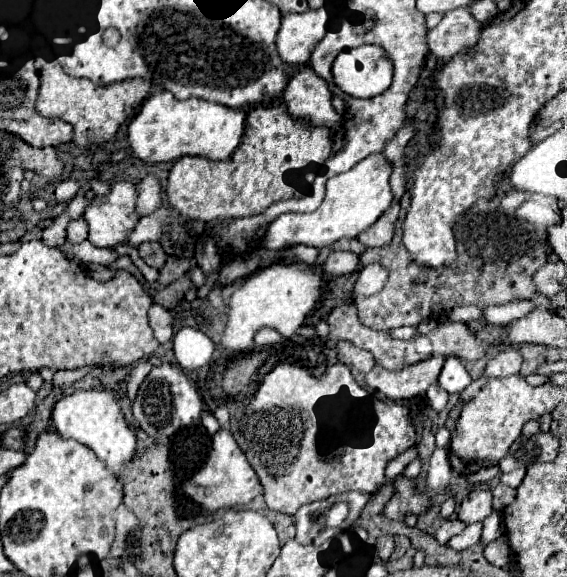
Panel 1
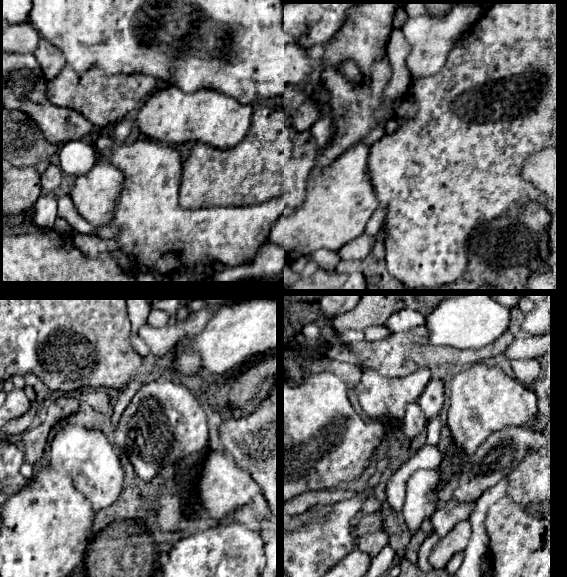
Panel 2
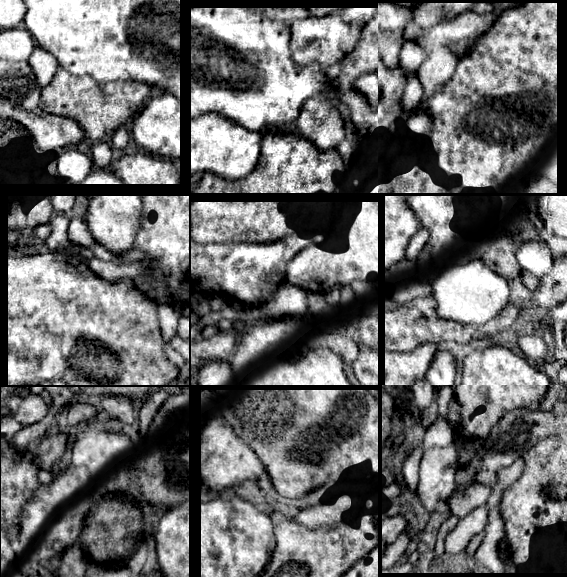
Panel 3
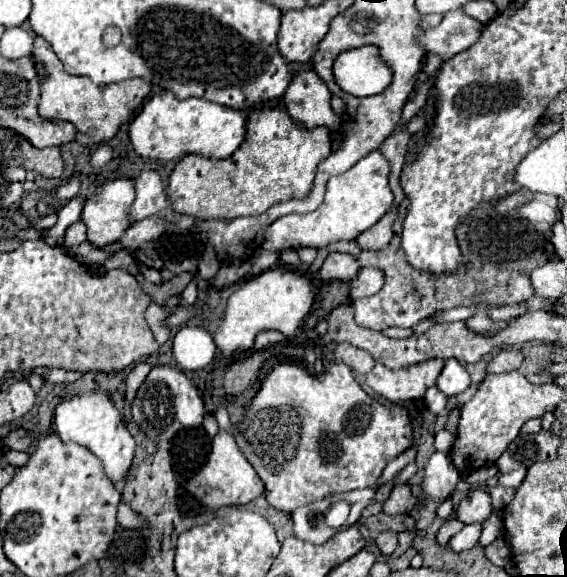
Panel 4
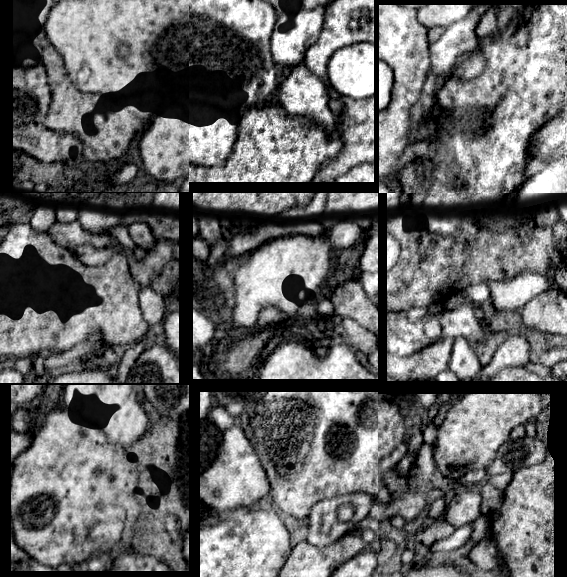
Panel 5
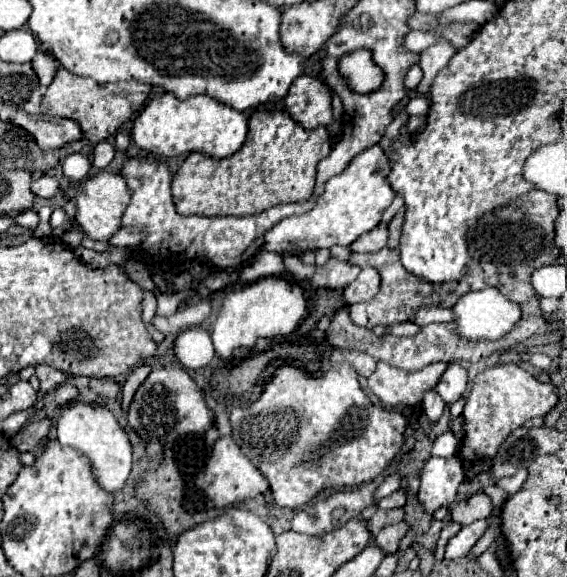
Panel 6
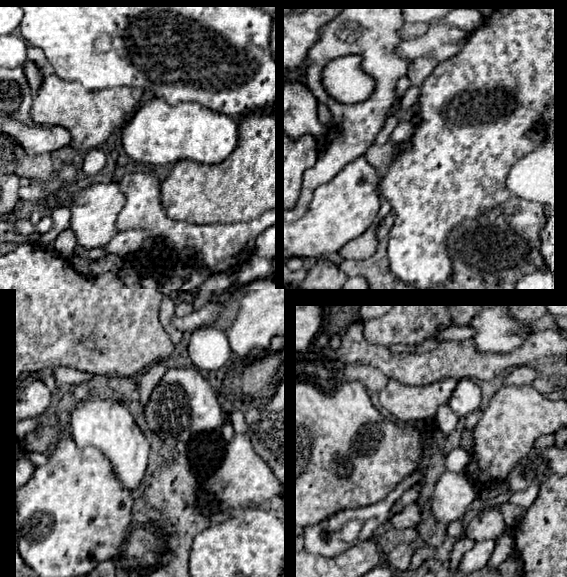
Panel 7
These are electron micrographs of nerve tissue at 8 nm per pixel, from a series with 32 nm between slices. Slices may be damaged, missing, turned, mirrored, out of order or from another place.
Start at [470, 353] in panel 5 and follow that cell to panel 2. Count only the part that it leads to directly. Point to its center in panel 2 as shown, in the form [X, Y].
[432, 400]

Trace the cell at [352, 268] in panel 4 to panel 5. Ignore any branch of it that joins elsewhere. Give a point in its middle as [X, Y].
[343, 235]

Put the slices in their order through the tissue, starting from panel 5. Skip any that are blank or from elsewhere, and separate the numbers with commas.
5, 1, 4, 7, 6, 3, 2

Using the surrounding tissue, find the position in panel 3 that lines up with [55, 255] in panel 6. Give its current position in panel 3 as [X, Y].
[71, 269]

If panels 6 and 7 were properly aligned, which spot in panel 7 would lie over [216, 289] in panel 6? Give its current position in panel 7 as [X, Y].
[231, 289]

